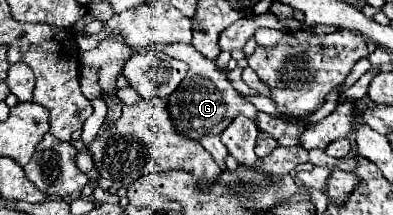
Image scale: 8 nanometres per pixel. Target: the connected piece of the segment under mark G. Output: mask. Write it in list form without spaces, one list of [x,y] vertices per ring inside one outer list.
[[[155,45],[153,49],[157,51],[165,51],[169,57],[181,59],[189,65],[189,73],[185,75],[185,79],[181,81],[179,89],[175,89],[169,99],[167,99],[167,111],[171,115],[171,121],[175,125],[175,129],[183,135],[183,137],[205,137],[205,135],[221,135],[221,131],[231,123],[231,119],[241,113],[249,117],[254,123],[257,119],[258,110],[243,97],[239,97],[239,93],[233,89],[233,85],[227,81],[223,71],[217,71],[215,63],[205,59],[201,53],[195,51],[195,47],[191,45]]]

